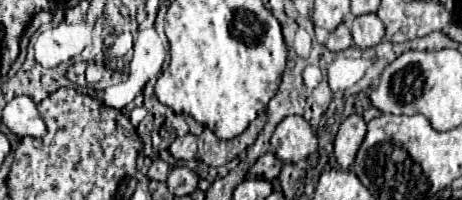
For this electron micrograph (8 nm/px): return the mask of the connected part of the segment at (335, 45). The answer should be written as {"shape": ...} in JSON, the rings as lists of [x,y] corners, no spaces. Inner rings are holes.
{"shape":[[[340,24],[332,34],[330,34],[330,38],[328,38],[328,42],[326,42],[326,48],[330,50],[330,52],[340,52],[340,50],[346,50],[346,48],[350,48],[352,46],[352,34],[350,34],[350,30],[344,26],[344,24]]]}

